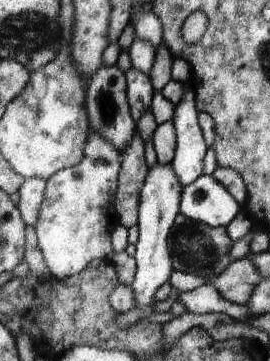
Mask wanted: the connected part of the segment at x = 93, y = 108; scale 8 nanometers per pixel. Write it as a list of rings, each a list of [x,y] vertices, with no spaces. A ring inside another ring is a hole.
[[[104,65],[92,76],[87,90],[87,113],[93,127],[97,127],[123,153],[124,146],[136,131],[126,93],[126,76],[119,65]]]

